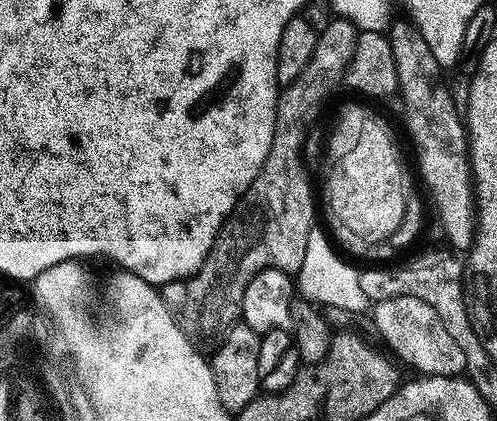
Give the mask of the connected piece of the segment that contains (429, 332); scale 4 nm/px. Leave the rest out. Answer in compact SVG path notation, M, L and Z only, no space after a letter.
M400 295L392 299L384 299L373 306L374 325L378 328L387 345L398 355L397 360L403 366L411 365L419 369L419 374L428 377L456 377L466 372L464 351L460 351L460 343L448 335L448 327L424 303L424 299L416 299L408 295Z

